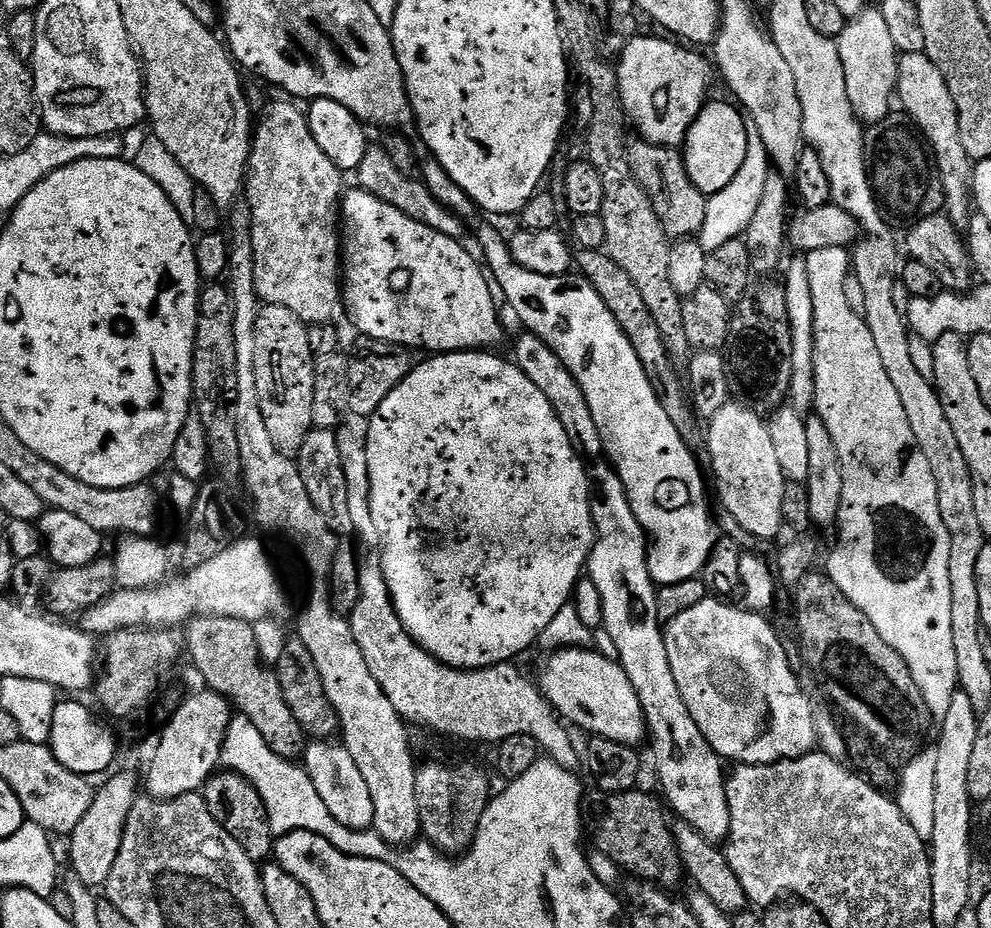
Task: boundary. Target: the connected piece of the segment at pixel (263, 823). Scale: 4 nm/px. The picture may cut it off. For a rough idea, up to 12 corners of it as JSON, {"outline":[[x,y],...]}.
{"outline":[[217,771],[202,795],[214,822],[264,862],[274,833],[258,790]]}

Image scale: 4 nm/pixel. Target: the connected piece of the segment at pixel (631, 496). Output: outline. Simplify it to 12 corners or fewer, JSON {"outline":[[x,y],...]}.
{"outline":[[476,240],[516,316],[570,370],[657,586],[704,571],[691,449],[579,274]]}

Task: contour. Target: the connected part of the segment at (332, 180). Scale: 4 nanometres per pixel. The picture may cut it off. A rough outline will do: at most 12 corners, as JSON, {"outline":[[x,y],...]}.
{"outline":[[272,104],[242,191],[256,295],[342,304],[345,173]]}

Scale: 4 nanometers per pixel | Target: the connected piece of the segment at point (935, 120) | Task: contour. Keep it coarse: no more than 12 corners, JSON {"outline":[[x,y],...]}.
{"outline":[[923,50],[900,56],[897,99],[932,148],[953,226],[974,215],[954,92]]}

